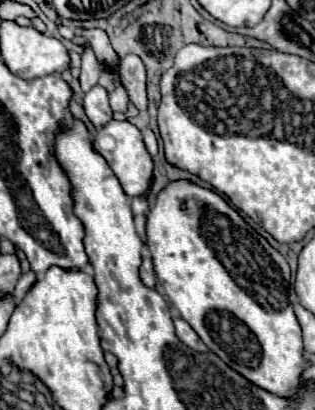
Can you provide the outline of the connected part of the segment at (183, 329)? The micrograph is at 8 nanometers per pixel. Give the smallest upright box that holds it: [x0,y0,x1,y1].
[175,318,209,352]

